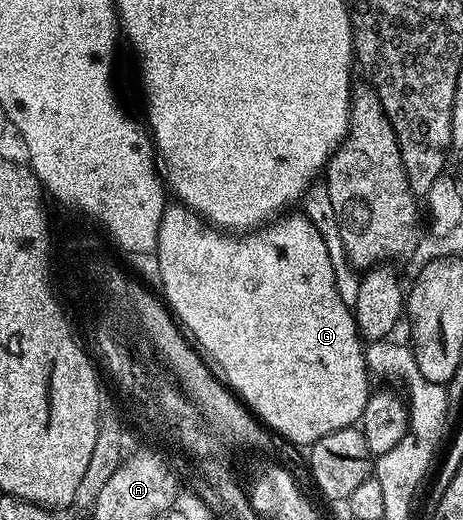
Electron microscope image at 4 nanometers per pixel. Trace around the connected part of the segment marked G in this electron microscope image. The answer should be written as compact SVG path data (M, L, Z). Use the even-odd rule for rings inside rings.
M172 204L165 209L162 216L154 259L156 258L157 264L160 265L160 282L164 285L164 292L162 291L164 302L170 307L180 326L192 338L196 337L196 340L194 339L195 345L216 366L220 365L220 368L218 367L219 373L226 379L227 385L239 395L244 405L254 412L256 418L269 431L277 430L282 437L289 438L290 441L308 448L319 438L325 438L328 434L344 430L347 426L356 426L359 423L368 403L370 371L368 362L364 359L366 346L356 328L356 315L353 307L347 306L342 300L342 296L338 296L334 268L330 264L330 252L326 252L326 242L322 240L318 228L314 228L312 221L304 217L303 213L296 212L293 218L288 217L283 217L249 236L237 237L240 239L235 242L232 239L235 237L227 236L219 229L205 224L199 217L192 214L187 206Z

